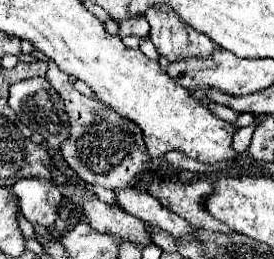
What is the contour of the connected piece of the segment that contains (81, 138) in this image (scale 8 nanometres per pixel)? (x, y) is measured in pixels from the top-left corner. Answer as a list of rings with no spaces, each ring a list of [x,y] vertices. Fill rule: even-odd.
[[[51,61],[47,79],[53,85],[53,89],[61,93],[67,105],[71,135],[61,145],[61,153],[65,163],[79,175],[79,179],[107,189],[125,189],[125,187],[135,187],[135,177],[139,177],[139,173],[151,173],[151,171],[155,173],[157,167],[151,165],[151,157],[143,143],[143,133],[137,129],[137,125],[109,111],[93,97],[85,97],[79,91],[75,91],[69,77],[63,71],[59,71],[57,65]]]

